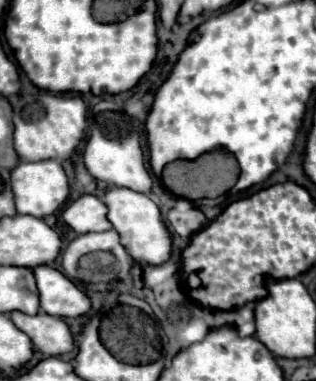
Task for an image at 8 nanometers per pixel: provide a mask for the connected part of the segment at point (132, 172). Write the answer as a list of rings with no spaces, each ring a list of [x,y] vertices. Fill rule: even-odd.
[[[94,129],[82,155],[84,155],[86,169],[98,181],[104,181],[104,183],[110,183],[110,185],[118,185],[118,187],[128,187],[128,189],[140,191],[140,193],[148,193],[150,187],[152,187],[152,177],[150,177],[150,173],[144,167],[144,155],[142,155],[142,149],[140,149],[138,133],[128,133],[124,137],[108,139],[98,129]]]

